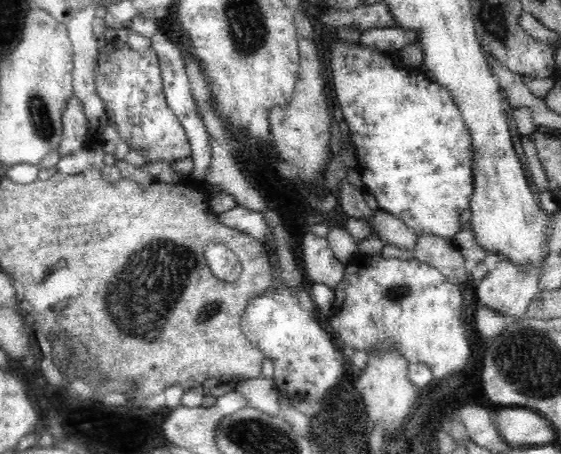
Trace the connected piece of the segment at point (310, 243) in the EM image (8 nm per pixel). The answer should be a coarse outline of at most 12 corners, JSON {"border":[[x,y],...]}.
{"border":[[302,237],[304,273],[336,289],[346,267],[324,237]]}

